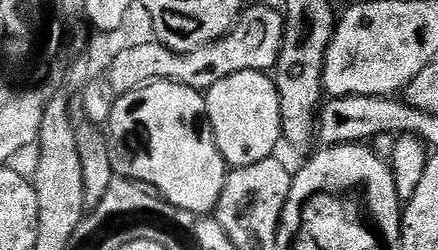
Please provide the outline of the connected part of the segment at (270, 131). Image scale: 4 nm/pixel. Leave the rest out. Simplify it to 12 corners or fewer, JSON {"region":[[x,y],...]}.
{"region":[[268,73],[206,89],[206,123],[231,168],[276,155],[279,91]]}

